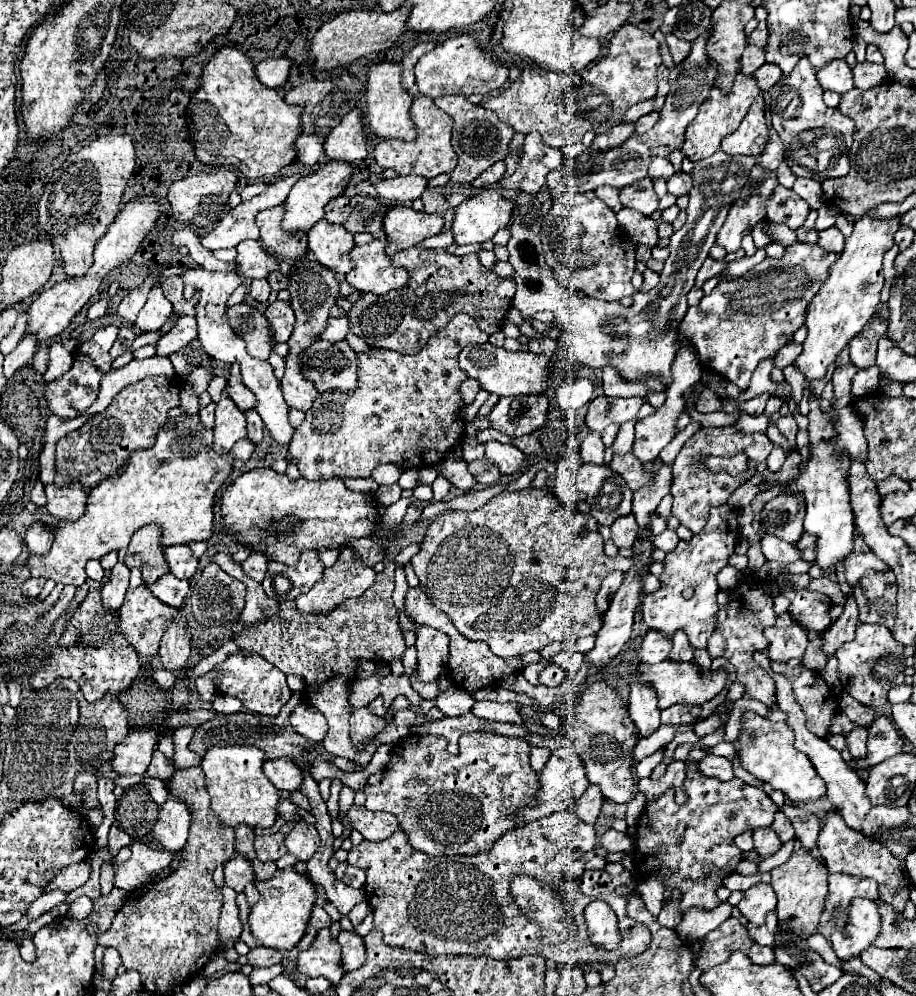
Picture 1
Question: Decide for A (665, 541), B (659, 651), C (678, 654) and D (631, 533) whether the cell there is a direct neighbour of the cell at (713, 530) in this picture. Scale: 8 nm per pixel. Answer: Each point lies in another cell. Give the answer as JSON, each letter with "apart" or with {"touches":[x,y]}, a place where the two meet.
{"A":{"touches":[675,547]},"B":{"touches":[660,631]},"C":{"touches":[686,635]},"D":"apart"}

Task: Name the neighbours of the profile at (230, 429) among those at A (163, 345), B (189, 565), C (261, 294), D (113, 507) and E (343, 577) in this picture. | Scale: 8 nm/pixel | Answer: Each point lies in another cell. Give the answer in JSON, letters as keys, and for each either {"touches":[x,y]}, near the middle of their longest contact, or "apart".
{"A":"apart","B":"apart","C":"apart","D":{"touches":[212,445]},"E":"apart"}

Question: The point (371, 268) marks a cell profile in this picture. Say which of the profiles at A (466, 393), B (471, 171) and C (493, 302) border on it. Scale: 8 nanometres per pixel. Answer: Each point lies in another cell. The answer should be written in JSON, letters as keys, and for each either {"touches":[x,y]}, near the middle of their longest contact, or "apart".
{"A":"apart","B":"apart","C":{"touches":[391,289]}}

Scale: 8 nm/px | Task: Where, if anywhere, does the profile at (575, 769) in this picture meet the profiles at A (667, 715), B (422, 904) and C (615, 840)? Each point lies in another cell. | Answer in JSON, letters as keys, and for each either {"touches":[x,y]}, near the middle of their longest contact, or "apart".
{"A":"apart","B":{"touches":[542,818]},"C":"apart"}

